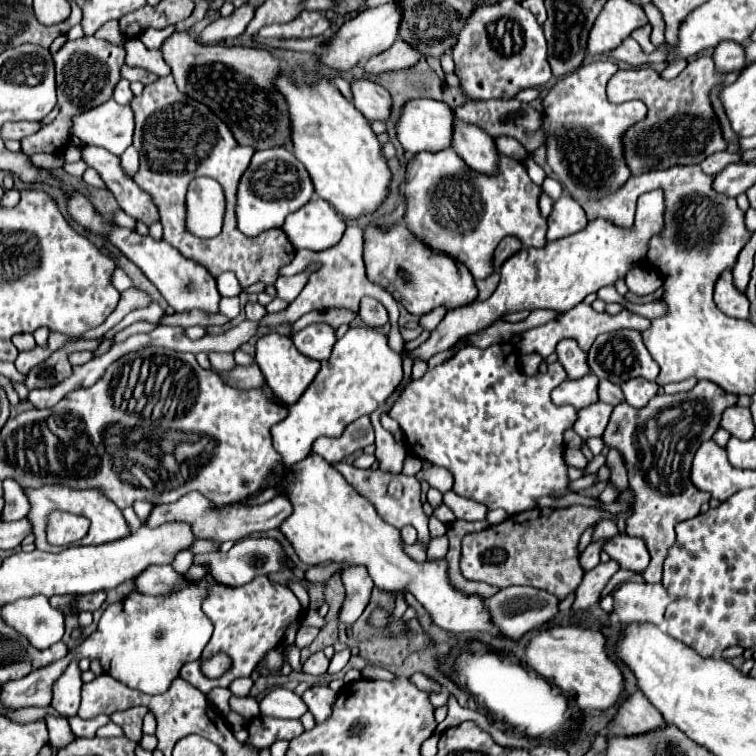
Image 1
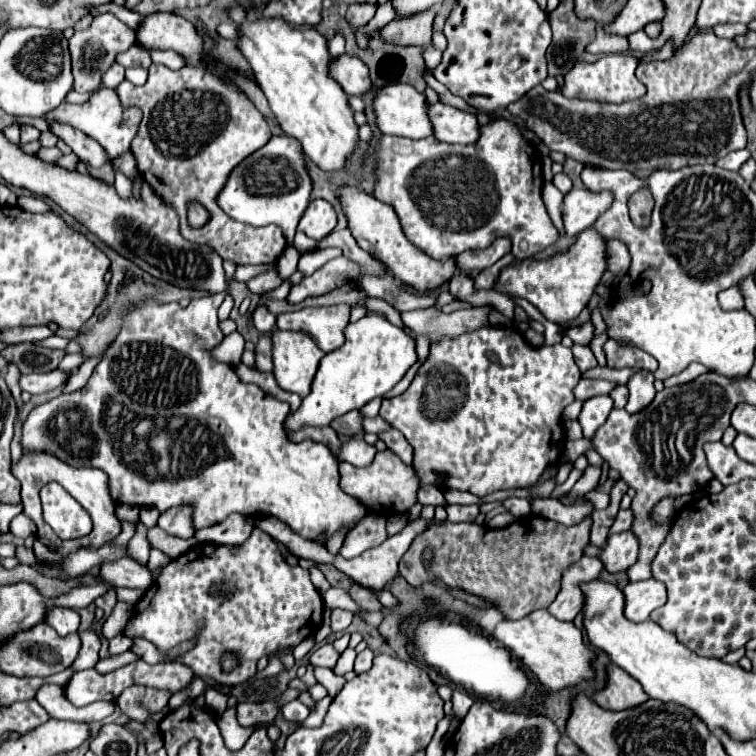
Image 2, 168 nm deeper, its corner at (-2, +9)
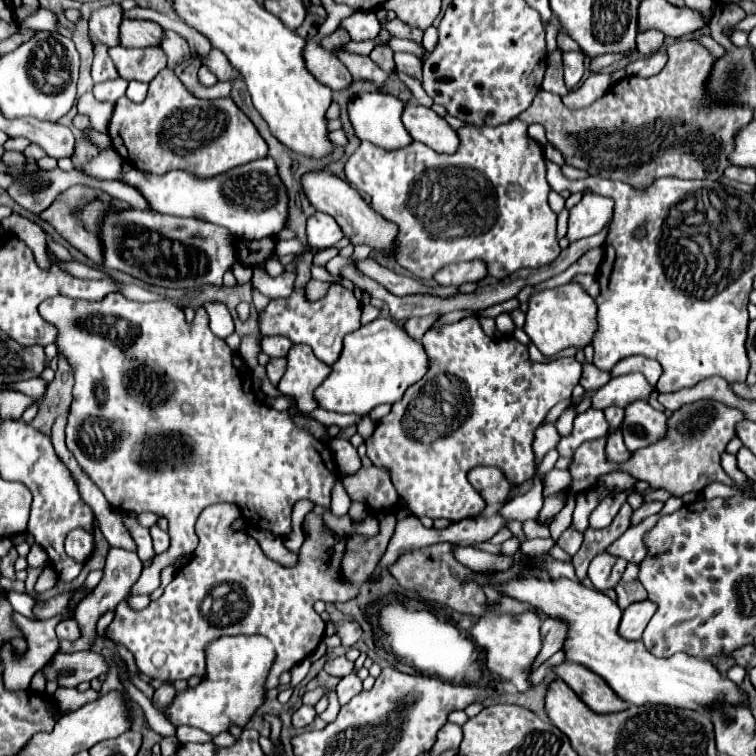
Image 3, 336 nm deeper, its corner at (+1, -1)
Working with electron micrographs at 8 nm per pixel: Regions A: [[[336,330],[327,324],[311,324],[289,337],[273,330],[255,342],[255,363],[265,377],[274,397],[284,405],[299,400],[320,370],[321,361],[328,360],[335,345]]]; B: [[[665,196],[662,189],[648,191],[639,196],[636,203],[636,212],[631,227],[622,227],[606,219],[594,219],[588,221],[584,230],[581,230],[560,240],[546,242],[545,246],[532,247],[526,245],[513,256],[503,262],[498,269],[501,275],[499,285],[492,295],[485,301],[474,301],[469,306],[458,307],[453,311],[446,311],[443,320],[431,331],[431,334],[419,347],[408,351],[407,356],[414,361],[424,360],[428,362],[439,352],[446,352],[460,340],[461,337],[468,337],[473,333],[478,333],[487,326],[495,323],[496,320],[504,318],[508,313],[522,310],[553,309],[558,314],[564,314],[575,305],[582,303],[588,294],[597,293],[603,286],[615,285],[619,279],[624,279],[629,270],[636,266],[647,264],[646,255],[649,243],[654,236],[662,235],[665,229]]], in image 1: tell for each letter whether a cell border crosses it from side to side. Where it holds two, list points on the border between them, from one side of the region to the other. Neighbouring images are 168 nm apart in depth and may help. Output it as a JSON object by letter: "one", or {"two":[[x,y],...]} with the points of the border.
{"A":{"two":[[291,336],[292,343],[303,354],[320,362]]},"B":"one"}

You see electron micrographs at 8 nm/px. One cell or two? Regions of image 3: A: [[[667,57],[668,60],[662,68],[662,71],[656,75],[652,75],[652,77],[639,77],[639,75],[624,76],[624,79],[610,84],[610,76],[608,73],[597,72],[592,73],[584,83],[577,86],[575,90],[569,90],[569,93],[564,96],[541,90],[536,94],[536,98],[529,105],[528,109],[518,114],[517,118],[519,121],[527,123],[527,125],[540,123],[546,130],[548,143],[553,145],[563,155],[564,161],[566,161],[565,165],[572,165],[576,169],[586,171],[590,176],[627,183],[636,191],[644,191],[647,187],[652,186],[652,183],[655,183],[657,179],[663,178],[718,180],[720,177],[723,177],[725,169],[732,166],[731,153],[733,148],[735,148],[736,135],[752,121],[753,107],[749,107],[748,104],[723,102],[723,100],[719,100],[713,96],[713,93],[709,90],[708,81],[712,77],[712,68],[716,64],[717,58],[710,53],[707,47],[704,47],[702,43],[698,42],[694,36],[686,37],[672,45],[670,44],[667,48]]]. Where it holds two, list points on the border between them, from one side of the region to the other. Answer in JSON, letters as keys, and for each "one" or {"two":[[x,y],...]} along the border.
{"A":{"two":[[610,84],[602,96],[580,108],[566,106],[561,101],[561,96]]}}

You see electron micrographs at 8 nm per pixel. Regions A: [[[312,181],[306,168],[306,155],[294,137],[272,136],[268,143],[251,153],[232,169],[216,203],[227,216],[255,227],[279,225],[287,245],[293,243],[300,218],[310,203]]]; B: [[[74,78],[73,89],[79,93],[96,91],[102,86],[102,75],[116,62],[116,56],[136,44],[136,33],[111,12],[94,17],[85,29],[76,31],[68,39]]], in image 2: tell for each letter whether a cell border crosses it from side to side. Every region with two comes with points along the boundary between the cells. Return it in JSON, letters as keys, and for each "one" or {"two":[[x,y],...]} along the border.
{"A":"one","B":"one"}

